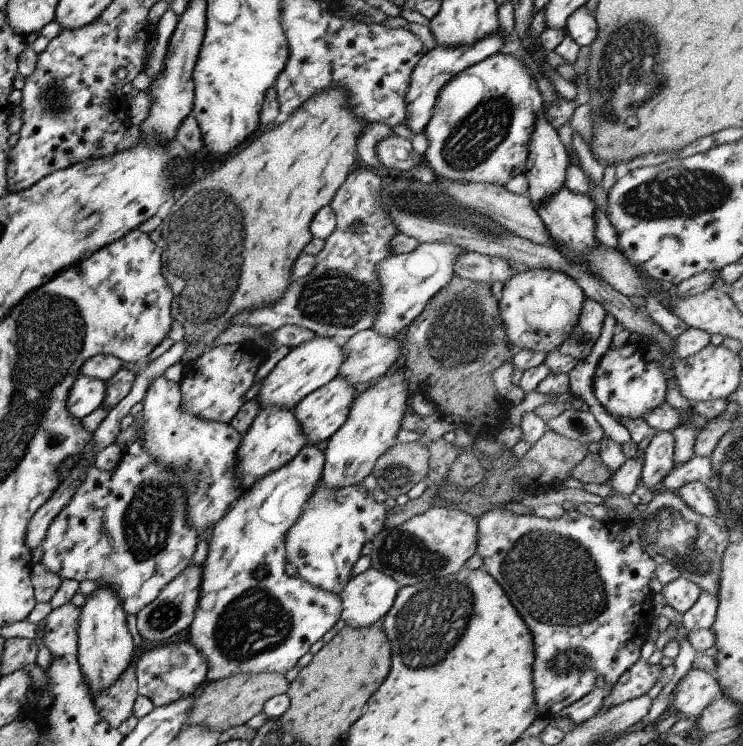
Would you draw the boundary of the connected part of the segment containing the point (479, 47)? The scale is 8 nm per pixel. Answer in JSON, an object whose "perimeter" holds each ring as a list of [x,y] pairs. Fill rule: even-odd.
{"perimeter":[[[498,31],[496,34],[490,34],[482,40],[478,40],[472,46],[454,46],[454,48],[435,46],[432,51],[428,51],[422,56],[414,67],[412,78],[410,78],[410,86],[408,86],[408,92],[406,92],[406,116],[408,116],[408,120],[406,120],[404,126],[410,130],[413,138],[416,137],[416,134],[424,133],[426,124],[432,118],[438,94],[445,87],[445,84],[448,84],[450,79],[453,79],[465,68],[470,68],[470,66],[484,60],[486,57],[498,53],[502,46],[504,46],[504,36],[502,36],[502,32]]]}

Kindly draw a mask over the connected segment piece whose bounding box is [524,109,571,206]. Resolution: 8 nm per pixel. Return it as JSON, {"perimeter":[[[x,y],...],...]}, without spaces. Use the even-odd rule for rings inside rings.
{"perimeter":[[[544,109],[536,118],[536,126],[534,126],[534,132],[532,132],[532,138],[530,138],[528,146],[529,155],[524,172],[529,182],[526,194],[536,206],[540,201],[553,196],[562,186],[565,186],[566,168],[571,164],[571,161],[566,154],[565,145],[560,141],[558,131],[544,116]]]}

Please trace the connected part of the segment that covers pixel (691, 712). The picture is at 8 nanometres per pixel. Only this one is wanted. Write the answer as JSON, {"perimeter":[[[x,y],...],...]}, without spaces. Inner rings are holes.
{"perimeter":[[[692,667],[674,688],[671,710],[675,710],[683,718],[696,718],[721,693],[714,674]]]}

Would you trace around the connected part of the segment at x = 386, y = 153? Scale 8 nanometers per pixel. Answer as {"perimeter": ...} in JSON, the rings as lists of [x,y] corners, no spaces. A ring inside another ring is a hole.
{"perimeter":[[[396,134],[377,142],[375,153],[380,166],[388,170],[408,171],[424,161],[423,156],[418,156],[418,151],[411,140]]]}

